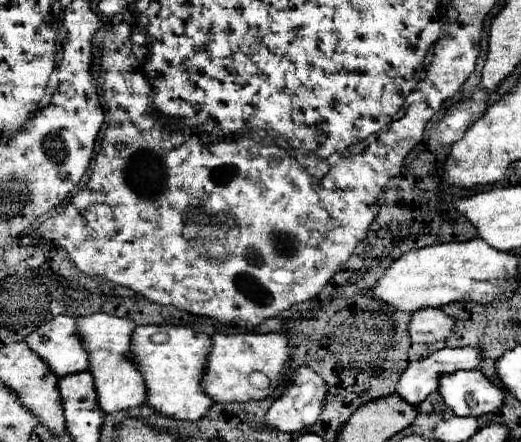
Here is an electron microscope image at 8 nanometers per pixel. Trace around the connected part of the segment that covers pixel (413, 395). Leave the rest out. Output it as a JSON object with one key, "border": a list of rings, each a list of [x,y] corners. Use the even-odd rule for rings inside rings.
{"border":[[[444,347],[426,359],[410,363],[398,381],[396,393],[410,405],[418,405],[438,389],[440,377],[460,369],[470,369],[470,365],[480,365],[482,361],[482,347]]]}

